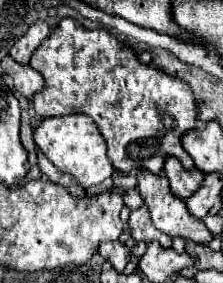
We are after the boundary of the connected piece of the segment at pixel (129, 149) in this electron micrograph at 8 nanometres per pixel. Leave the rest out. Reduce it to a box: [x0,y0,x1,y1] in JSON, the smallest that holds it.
[30,17,196,173]

